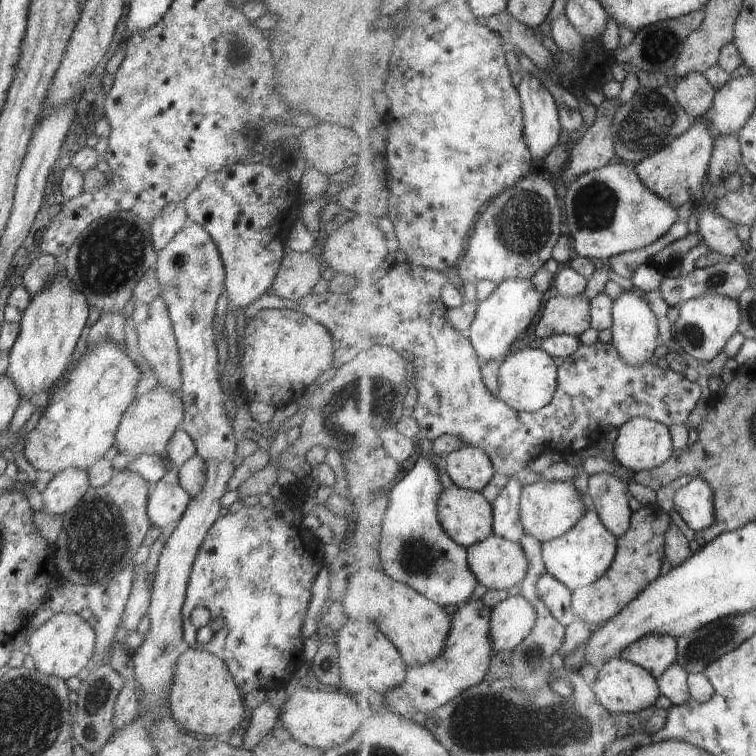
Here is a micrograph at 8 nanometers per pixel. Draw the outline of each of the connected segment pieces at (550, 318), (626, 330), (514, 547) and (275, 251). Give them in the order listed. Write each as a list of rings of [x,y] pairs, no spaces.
[[[585,294],[567,297],[559,295],[545,303],[544,314],[536,327],[536,340],[555,334],[582,336],[593,327],[592,301]]]
[[[634,286],[633,290],[624,291],[619,298],[614,300],[613,343],[630,366],[644,366],[646,362],[655,360],[658,341],[662,340],[660,328],[658,328],[658,316],[647,302],[647,293],[646,290]]]
[[[496,533],[488,540],[469,547],[469,561],[478,580],[488,589],[512,590],[514,586],[523,584],[530,570],[530,559],[525,546],[522,546],[521,542],[514,542]]]
[[[267,161],[260,163],[236,163],[222,167],[218,172],[206,175],[206,178],[188,194],[180,204],[186,210],[186,216],[192,223],[199,224],[210,235],[217,246],[225,270],[227,308],[240,312],[256,302],[274,282],[286,248],[284,238],[289,225],[300,219],[302,198],[299,186],[290,180],[288,173],[275,172]]]

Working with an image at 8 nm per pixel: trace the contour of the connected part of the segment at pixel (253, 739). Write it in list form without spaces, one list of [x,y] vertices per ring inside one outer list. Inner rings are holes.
[[[264,701],[259,707],[252,710],[251,720],[247,730],[242,732],[244,750],[253,751],[262,738],[266,738],[272,729],[279,725],[279,708],[270,702]]]

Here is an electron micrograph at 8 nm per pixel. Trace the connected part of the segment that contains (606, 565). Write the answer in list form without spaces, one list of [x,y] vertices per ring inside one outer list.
[[[585,470],[580,472],[575,482],[586,499],[586,516],[569,533],[556,540],[543,543],[543,558],[547,572],[553,574],[554,578],[560,582],[566,583],[566,586],[570,586],[573,591],[593,585],[600,578],[605,577],[610,569],[614,568],[619,551],[619,537],[602,520],[590,493],[590,477]]]

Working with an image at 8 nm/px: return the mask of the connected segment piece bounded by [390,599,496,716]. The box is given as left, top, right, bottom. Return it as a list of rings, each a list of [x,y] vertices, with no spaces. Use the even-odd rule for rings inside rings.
[[[483,599],[468,601],[461,605],[454,616],[454,630],[450,634],[444,654],[428,664],[414,666],[410,678],[394,694],[390,694],[390,704],[396,712],[410,716],[410,712],[436,712],[456,700],[468,688],[482,684],[493,665],[496,655],[493,643],[493,612]]]

